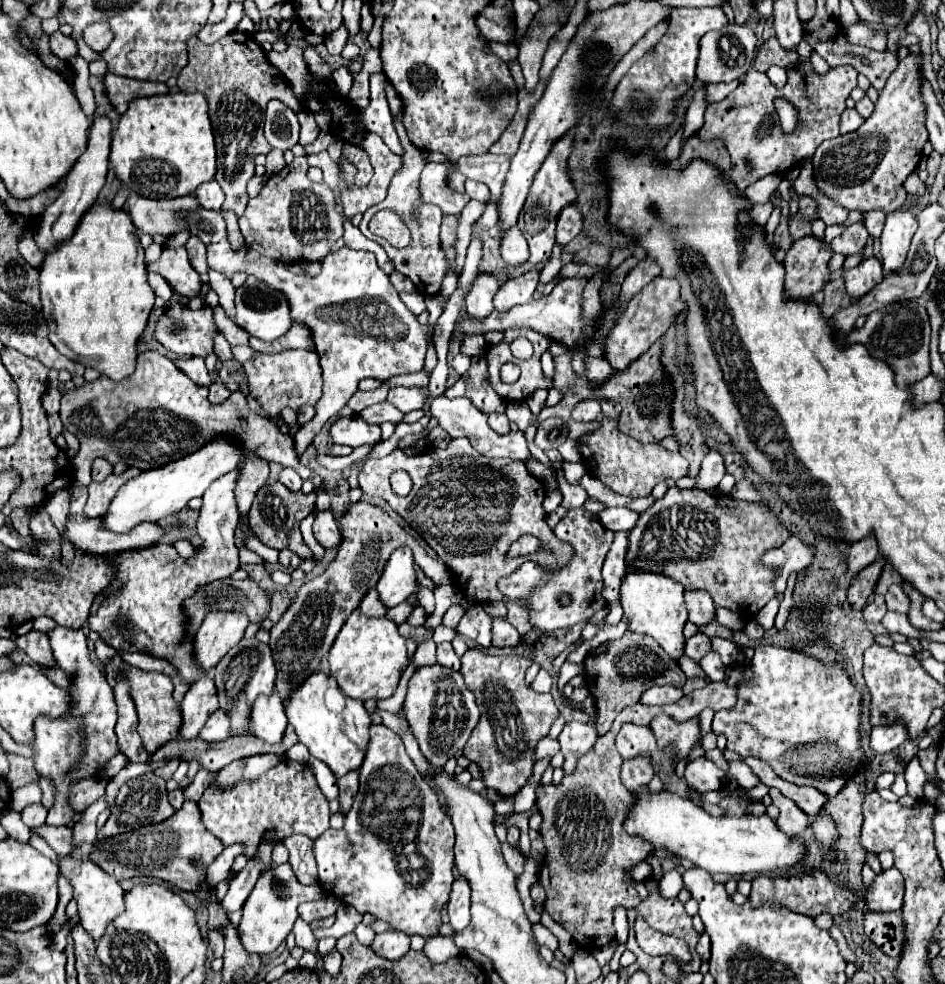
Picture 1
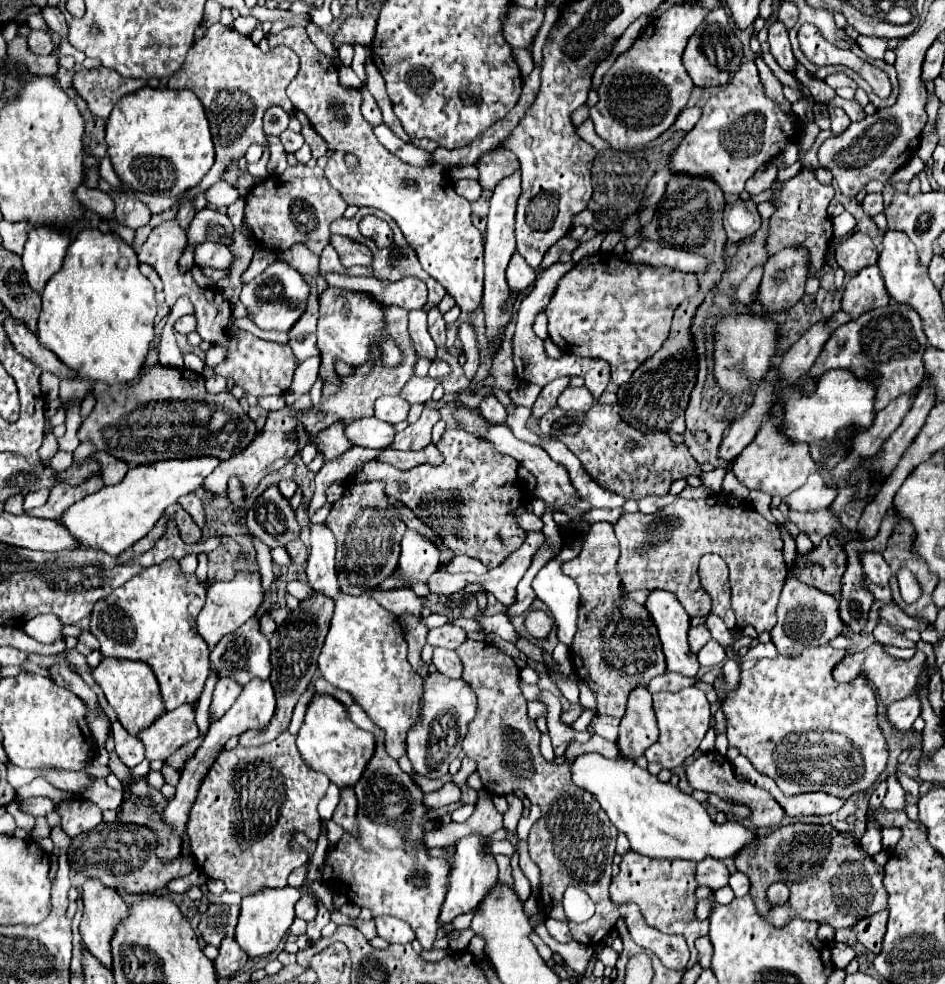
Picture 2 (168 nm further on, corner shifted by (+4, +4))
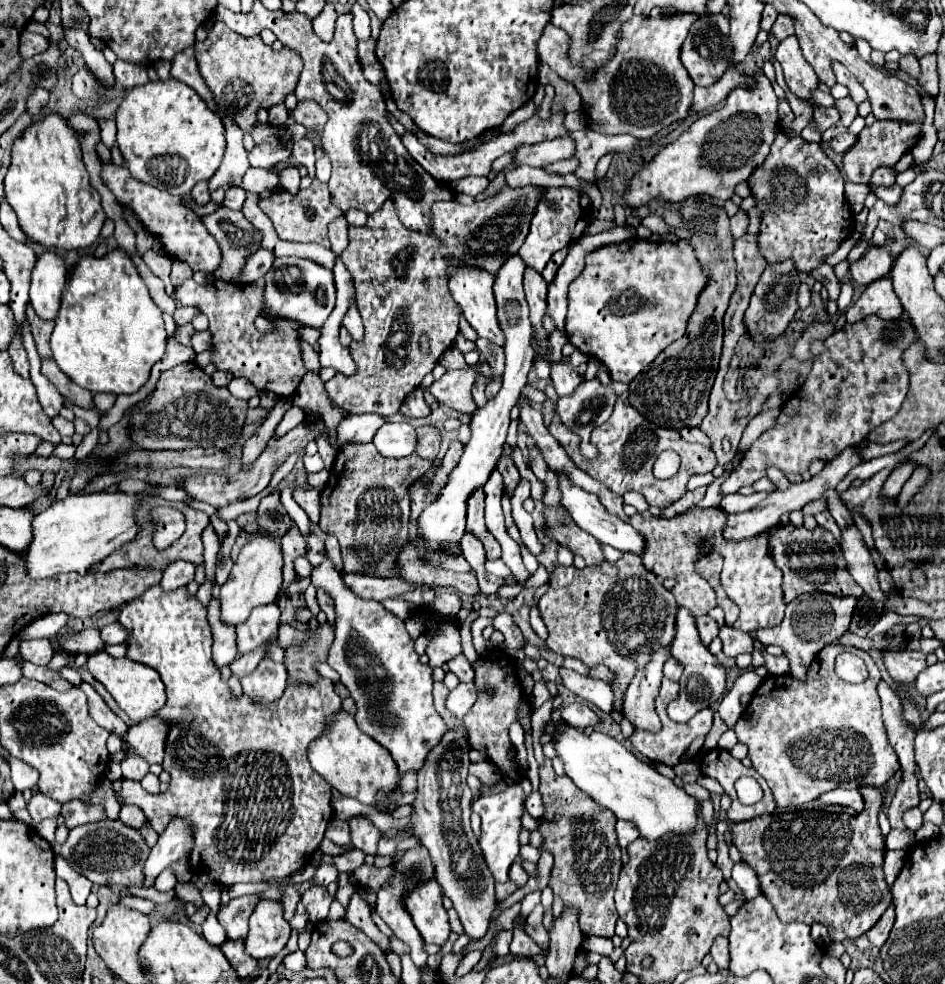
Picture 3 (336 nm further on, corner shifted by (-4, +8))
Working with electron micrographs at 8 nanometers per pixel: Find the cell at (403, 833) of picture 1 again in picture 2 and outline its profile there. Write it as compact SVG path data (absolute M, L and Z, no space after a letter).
M350 705L348 707L348 717L354 725L358 725L364 731L374 733L376 737L376 753L370 759L362 779L356 783L354 791L358 797L358 825L360 825L360 835L354 837L350 833L344 833L342 839L338 841L336 847L328 849L326 853L326 863L322 867L322 879L324 883L334 891L342 893L348 897L358 907L368 907L374 917L378 915L392 915L398 919L404 919L410 923L412 931L416 933L416 939L424 949L430 949L436 931L438 931L438 913L446 897L446 881L448 881L448 865L444 859L434 859L426 855L426 847L416 849L416 845L422 843L422 825L426 823L426 807L422 805L422 791L420 787L412 781L408 773L404 773L398 765L396 759L388 757L384 751L384 733L368 719L364 709L360 705Z

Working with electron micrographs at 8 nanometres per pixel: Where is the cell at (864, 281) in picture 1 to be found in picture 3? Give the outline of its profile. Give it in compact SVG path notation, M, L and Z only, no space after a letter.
M880 277L864 287L858 301L854 301L854 305L846 311L848 323L856 323L868 315L878 315L884 319L896 319L902 315L902 305L892 289L890 277Z

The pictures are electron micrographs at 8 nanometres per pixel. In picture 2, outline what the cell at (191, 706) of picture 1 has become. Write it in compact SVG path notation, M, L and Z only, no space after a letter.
M192 705L166 711L150 727L138 733L138 739L146 747L148 761L166 761L178 747L198 737L194 711L196 707Z

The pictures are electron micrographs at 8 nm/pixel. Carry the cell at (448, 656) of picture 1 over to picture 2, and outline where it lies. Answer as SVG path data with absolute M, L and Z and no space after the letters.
M434 649L434 665L436 669L446 675L446 677L452 677L452 679L460 679L462 677L462 661L460 657L456 655L456 651L450 651L450 649Z

